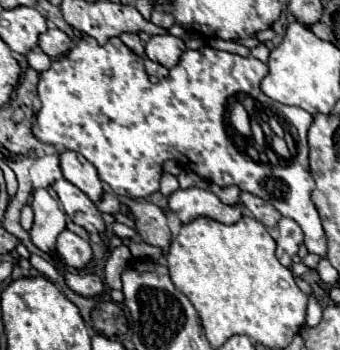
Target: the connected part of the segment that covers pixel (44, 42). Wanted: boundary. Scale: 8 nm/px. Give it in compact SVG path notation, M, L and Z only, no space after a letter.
M50 29L50 31L46 31L46 33L40 35L38 47L40 47L48 57L56 59L56 57L64 55L64 53L70 49L70 43L72 43L72 41L70 41L70 37L68 37L64 31L60 31L60 29Z

